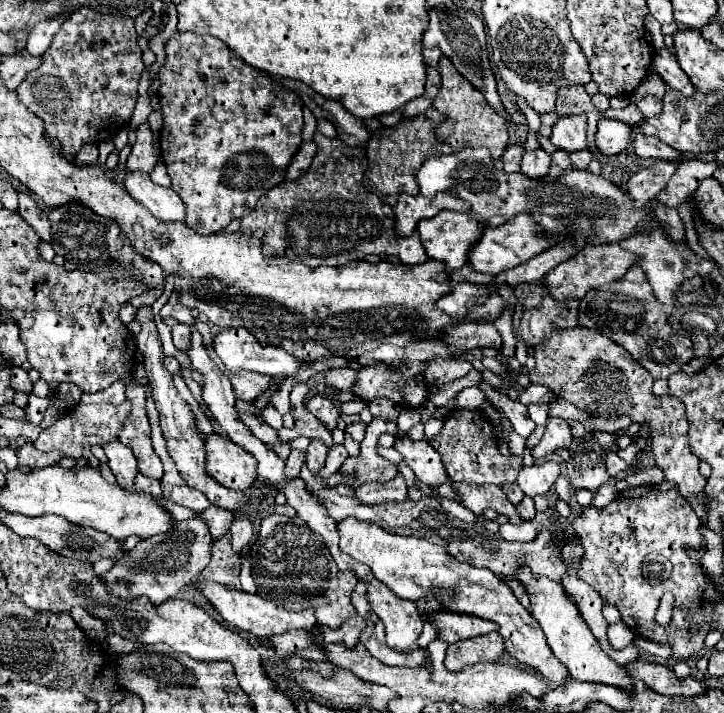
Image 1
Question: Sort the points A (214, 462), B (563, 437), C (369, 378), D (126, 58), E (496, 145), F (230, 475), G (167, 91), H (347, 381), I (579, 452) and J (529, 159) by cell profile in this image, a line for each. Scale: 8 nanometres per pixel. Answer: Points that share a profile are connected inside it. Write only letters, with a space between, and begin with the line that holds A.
A F
B
C
D
E
G
H
I
J

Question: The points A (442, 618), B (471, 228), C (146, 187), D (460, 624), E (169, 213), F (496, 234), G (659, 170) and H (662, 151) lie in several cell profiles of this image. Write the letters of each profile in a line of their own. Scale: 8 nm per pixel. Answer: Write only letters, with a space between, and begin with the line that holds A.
A D
B
C E
F
G
H

